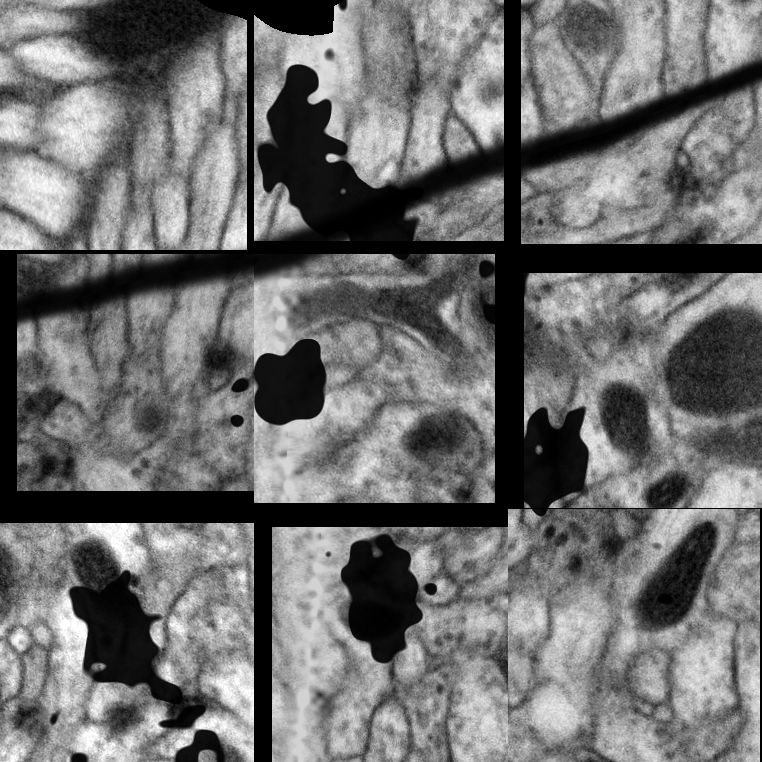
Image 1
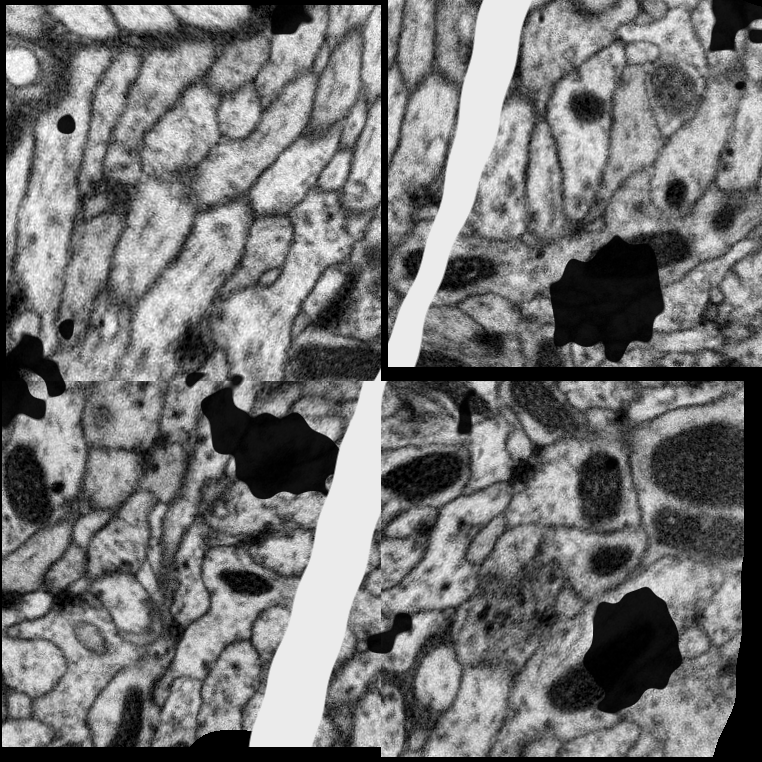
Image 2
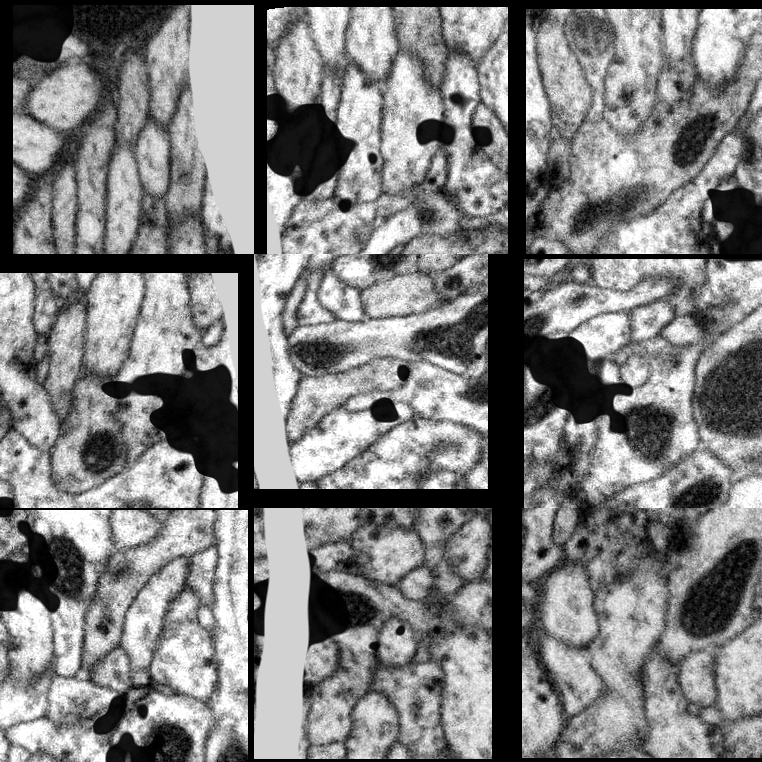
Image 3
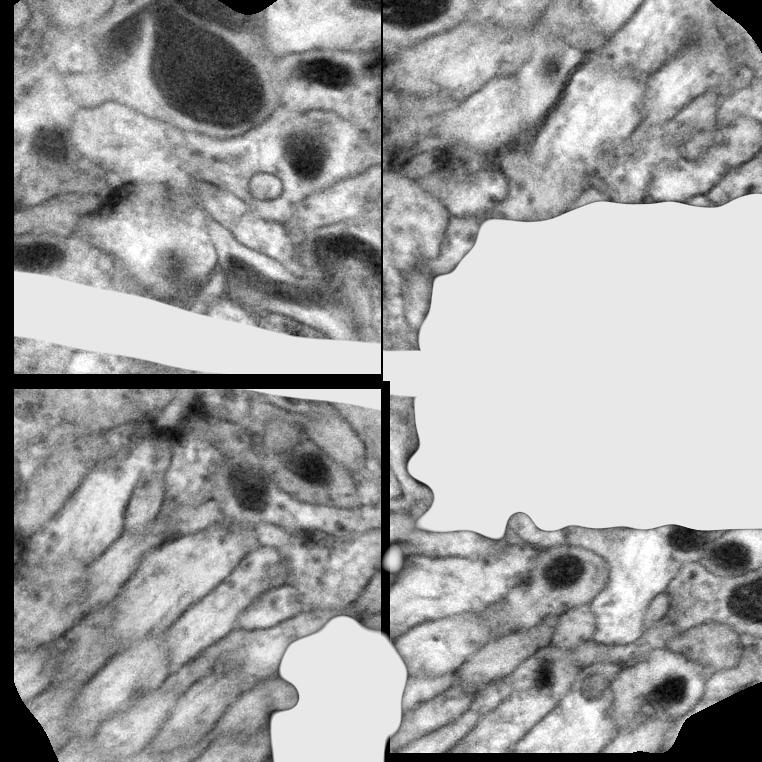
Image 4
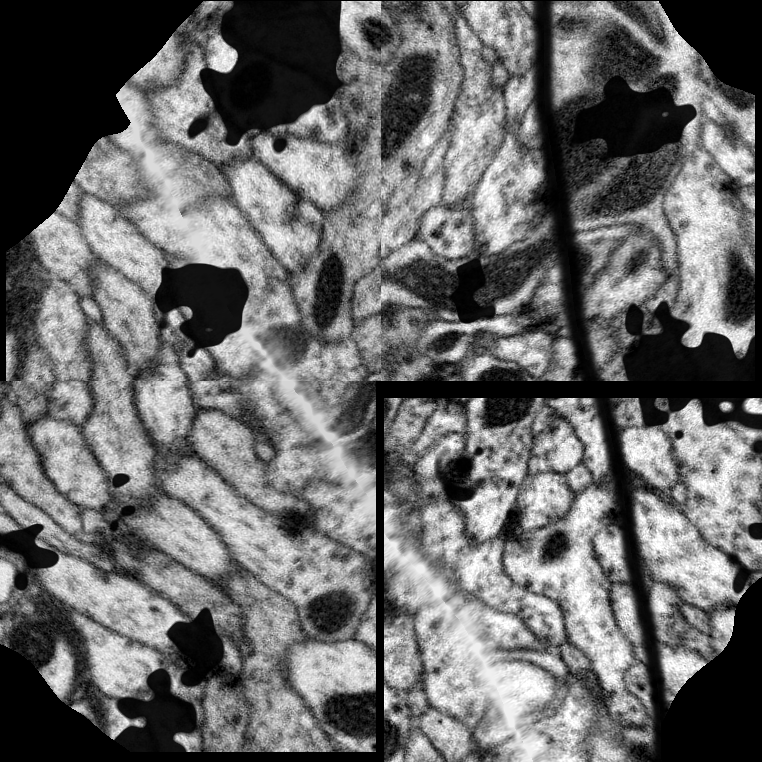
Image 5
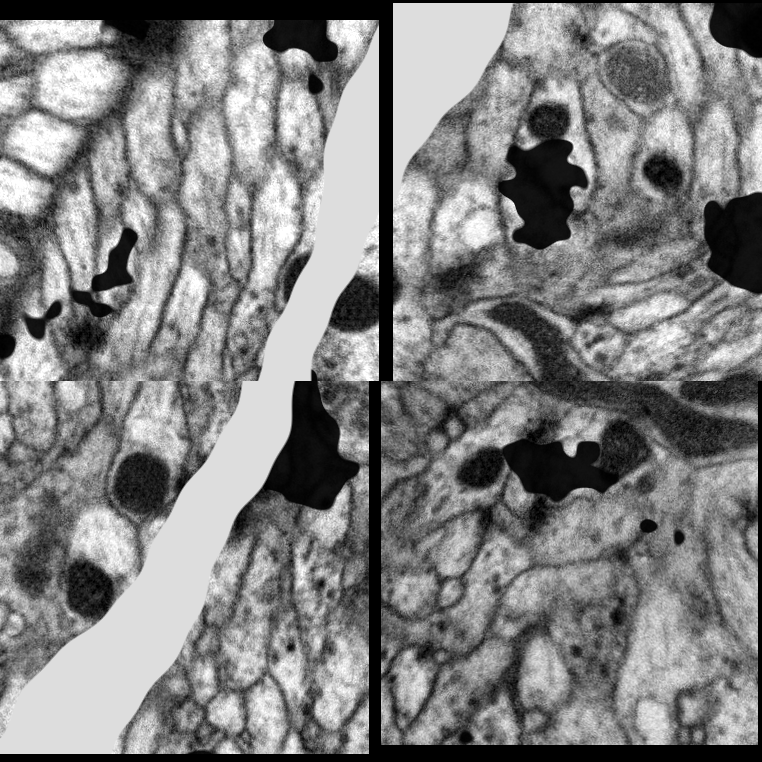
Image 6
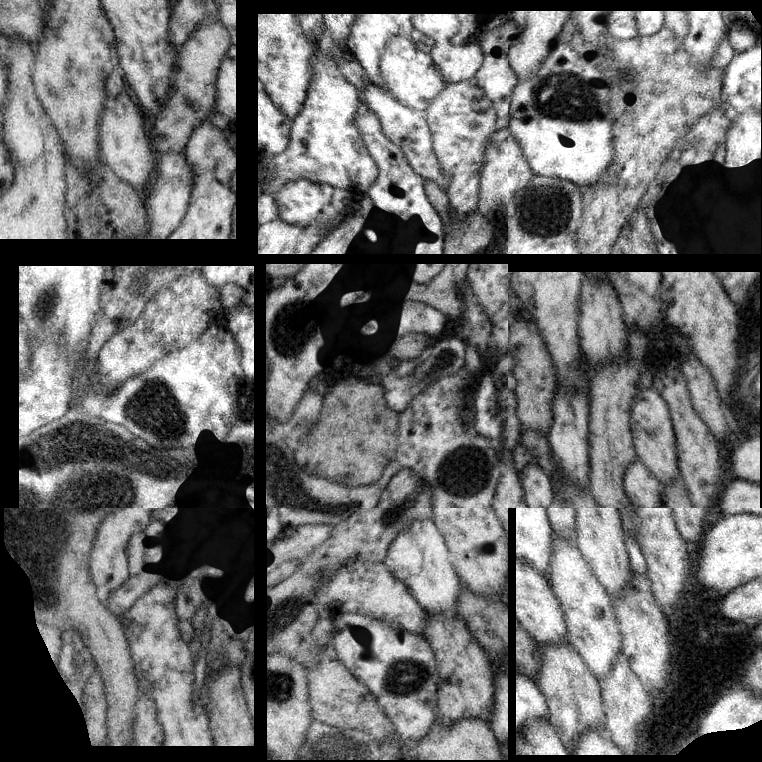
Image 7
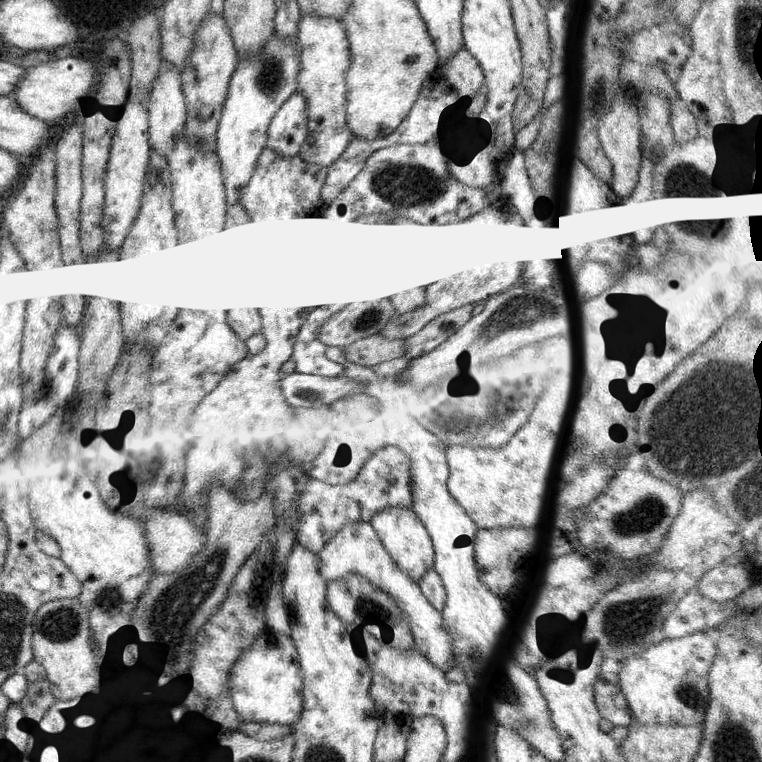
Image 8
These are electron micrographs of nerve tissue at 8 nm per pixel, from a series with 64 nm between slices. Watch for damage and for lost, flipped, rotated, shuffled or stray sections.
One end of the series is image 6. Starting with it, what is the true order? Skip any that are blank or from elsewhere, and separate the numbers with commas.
6, 7, 5, 2, 1, 3, 4, 8

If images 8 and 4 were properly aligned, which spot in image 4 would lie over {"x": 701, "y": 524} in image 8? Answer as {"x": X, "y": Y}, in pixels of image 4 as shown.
{"x": 282, "y": 31}

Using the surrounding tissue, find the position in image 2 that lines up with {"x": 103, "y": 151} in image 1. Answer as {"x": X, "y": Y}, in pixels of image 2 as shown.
{"x": 198, "y": 16}

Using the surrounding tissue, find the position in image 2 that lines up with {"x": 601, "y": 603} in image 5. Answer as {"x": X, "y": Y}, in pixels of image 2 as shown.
{"x": 226, "y": 635}

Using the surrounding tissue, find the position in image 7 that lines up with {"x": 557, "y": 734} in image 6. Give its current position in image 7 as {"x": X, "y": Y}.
{"x": 92, "y": 74}

